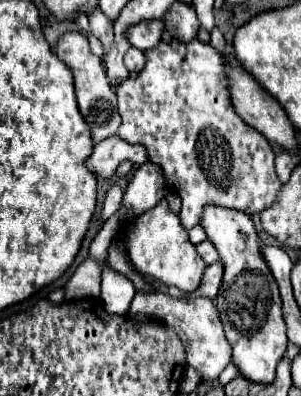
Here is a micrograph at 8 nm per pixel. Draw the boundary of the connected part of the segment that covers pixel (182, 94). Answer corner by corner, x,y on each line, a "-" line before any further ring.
171,39
169,43
159,41
157,47
145,51
145,67
141,73
117,87
117,99
119,115
123,119
119,137
127,143
141,143
147,149
149,161
163,169
167,187
183,201
179,219
185,229
199,225
205,205
221,205
255,215
275,201
281,181
273,165
273,147
233,111
225,85
225,61
211,45
201,43
199,39
189,43
181,43
179,39

